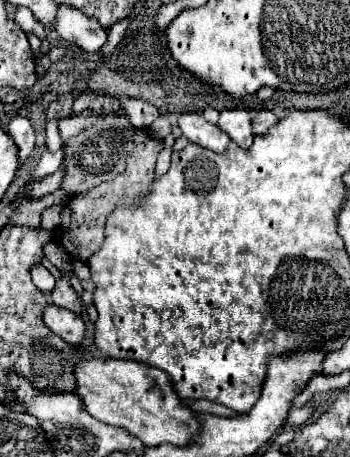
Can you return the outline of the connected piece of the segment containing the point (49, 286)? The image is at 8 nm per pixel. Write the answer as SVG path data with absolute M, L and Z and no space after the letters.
M36 263L32 266L31 278L33 284L35 284L43 294L49 294L49 292L55 288L55 278L53 278L53 274L41 263Z

